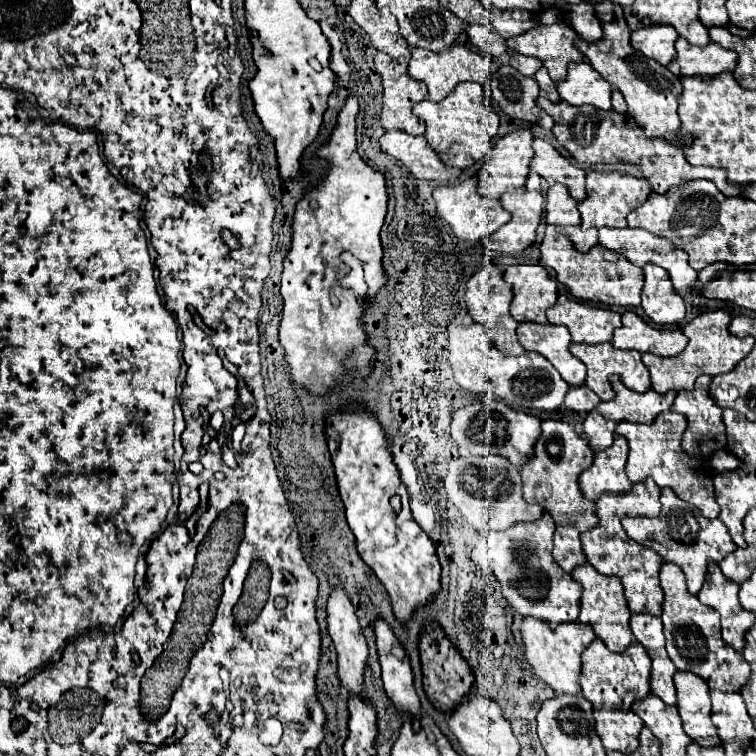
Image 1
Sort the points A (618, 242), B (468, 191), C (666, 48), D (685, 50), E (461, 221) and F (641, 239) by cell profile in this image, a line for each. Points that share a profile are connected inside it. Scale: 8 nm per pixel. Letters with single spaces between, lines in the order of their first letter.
A F
B E
C
D

